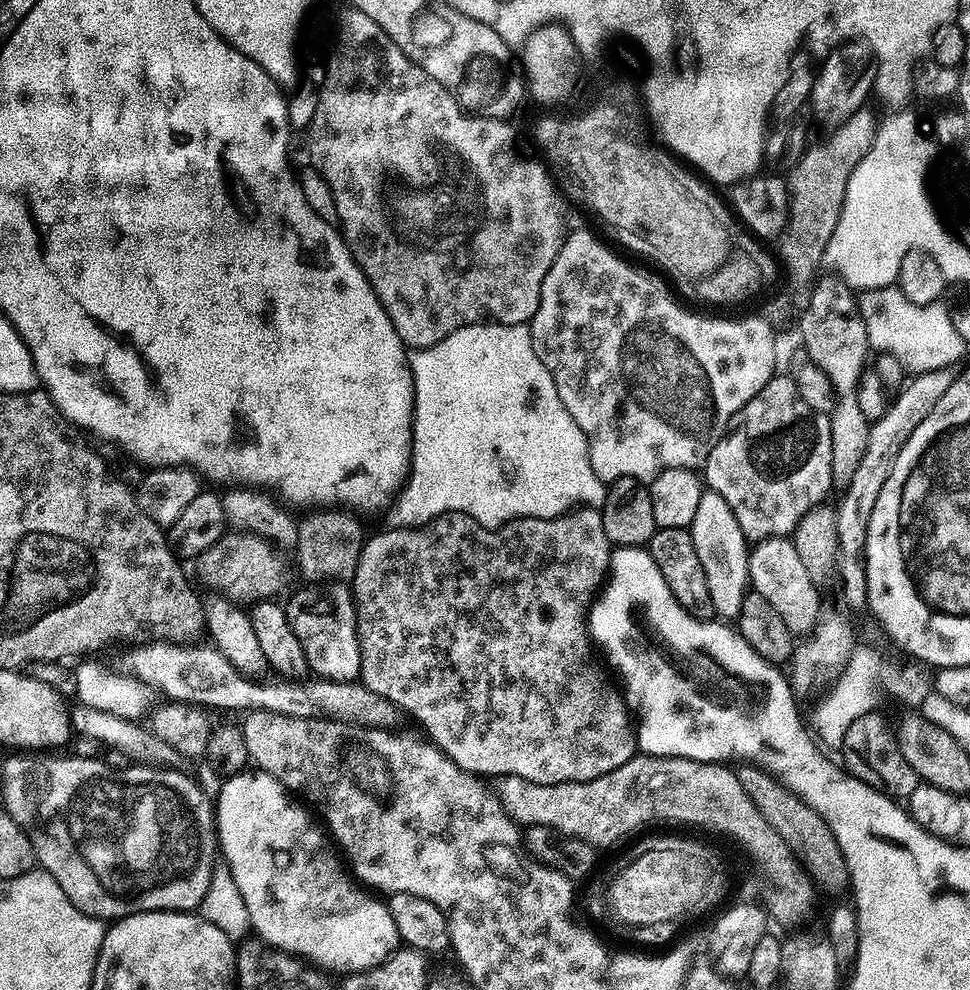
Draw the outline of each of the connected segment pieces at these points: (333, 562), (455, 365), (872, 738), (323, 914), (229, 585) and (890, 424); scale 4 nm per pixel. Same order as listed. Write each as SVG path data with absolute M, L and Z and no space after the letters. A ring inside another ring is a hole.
M316 510L313 516L308 516L299 521L296 529L296 546L294 555L300 563L300 572L308 582L340 582L350 578L356 572L360 551L364 548L366 532L360 529L360 524L355 515L344 510Z
M471 324L465 328L454 330L442 342L429 348L413 351L410 356L412 370L412 385L414 386L414 406L412 407L412 466L408 479L400 489L391 505L393 525L401 528L419 528L421 524L428 524L436 516L443 516L446 512L461 512L483 528L502 528L514 520L526 518L554 518L571 513L577 506L600 506L604 503L606 484L594 474L590 466L590 454L586 434L570 418L570 410L562 406L562 398L558 398L558 386L554 386L554 378L550 378L550 370L542 366L542 362L534 354L532 345L532 330L528 324Z
M879 711L868 712L862 718L850 722L842 749L842 764L852 775L879 792L893 798L907 798L916 789L918 777L903 757L894 728L892 730L880 715Z
M259 770L239 772L221 784L220 801L217 799L214 804L218 848L234 874L234 882L238 882L238 894L246 902L251 931L259 939L328 974L364 972L397 951L401 939L387 903L350 878L325 829L312 821L313 813L293 793L269 772Z
M234 530L220 537L214 546L210 546L195 557L196 572L200 580L212 592L217 592L225 601L236 606L251 606L261 600L271 600L277 594L284 580L284 568L280 565L277 549L263 537L255 534L243 534Z
M951 367L939 368L913 375L904 384L896 398L885 409L880 420L875 421L869 427L868 441L866 442L866 455L862 463L858 465L858 471L854 474L854 482L843 491L844 506L852 516L866 518L874 510L874 502L878 502L878 494L882 494L882 486L886 478L890 478L890 470L902 450L902 446L918 430L918 422L938 406L938 398L950 390L954 379Z

